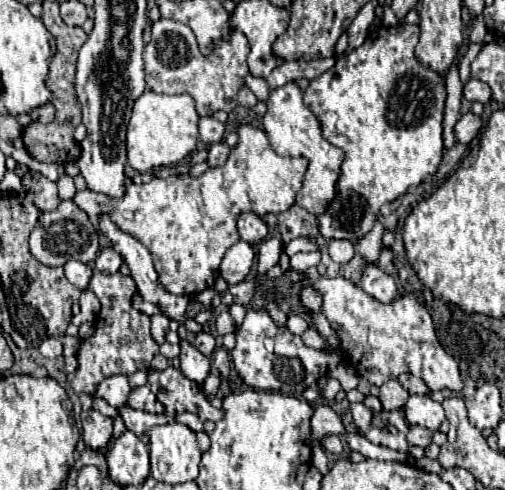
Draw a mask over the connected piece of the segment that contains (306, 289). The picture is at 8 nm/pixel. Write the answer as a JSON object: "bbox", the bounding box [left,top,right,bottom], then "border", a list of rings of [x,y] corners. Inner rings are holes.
{"bbox":[300,286,322,314],"border":[[[302,286],[300,288],[300,304],[306,312],[318,314],[322,310],[322,296],[314,286]]]}

